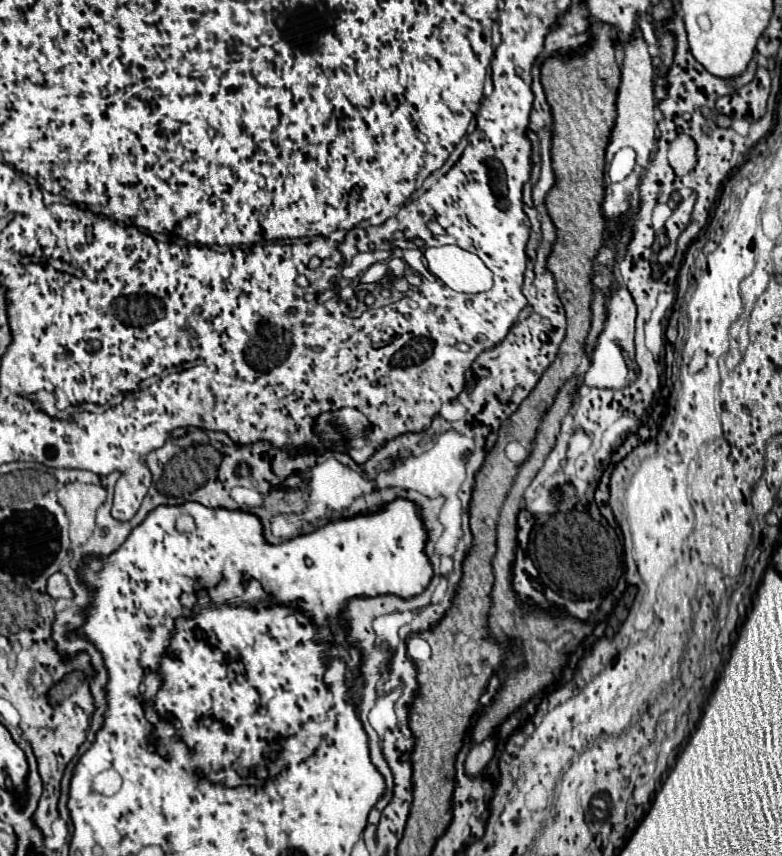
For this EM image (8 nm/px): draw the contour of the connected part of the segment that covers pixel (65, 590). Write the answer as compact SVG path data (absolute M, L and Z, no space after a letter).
M52 574L48 578L48 594L52 598L72 598L72 590L64 574Z

